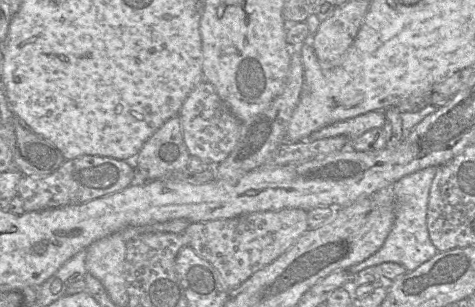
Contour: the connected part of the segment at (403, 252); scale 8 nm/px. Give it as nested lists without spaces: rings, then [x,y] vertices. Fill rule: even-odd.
[[[434,166],[427,167],[406,175],[393,184],[395,195],[395,220],[393,227],[384,244],[376,253],[347,270],[350,275],[356,275],[365,268],[385,262],[398,263],[404,266],[407,271],[413,271],[439,252],[430,240],[427,227],[430,189],[437,168]]]

